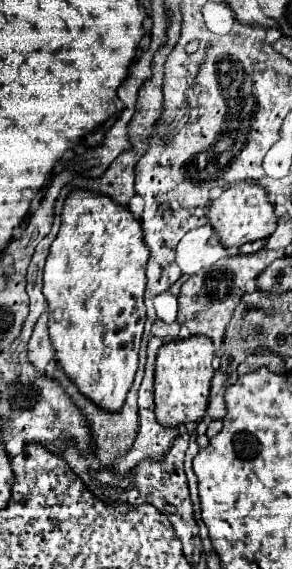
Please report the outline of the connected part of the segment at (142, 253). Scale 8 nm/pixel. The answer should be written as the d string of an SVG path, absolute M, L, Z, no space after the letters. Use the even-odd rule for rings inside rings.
M74 191L64 205L62 211L62 225L60 231L50 247L50 255L46 259L46 267L44 267L44 297L48 301L48 317L50 317L50 341L56 353L56 363L60 365L60 369L74 381L74 385L78 387L78 391L96 407L110 411L110 413L118 413L126 401L126 395L134 383L134 375L138 371L138 349L140 349L140 339L142 339L142 331L144 331L144 323L146 323L146 309L144 309L144 285L146 285L146 261L148 261L148 247L144 245L144 233L140 227L140 221L134 219L134 215L120 207L118 203L114 203L112 199L106 199L104 195L94 195L88 191Z

